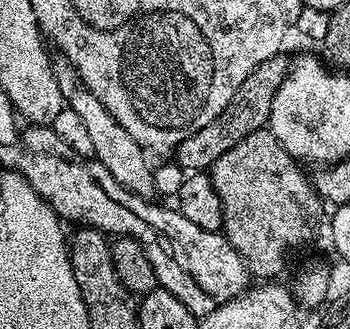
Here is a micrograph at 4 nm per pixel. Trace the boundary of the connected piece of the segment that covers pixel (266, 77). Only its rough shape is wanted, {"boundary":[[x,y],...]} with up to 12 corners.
{"boundary":[[290,58],[259,63],[231,103],[177,145],[185,171],[219,155],[266,128]]}

